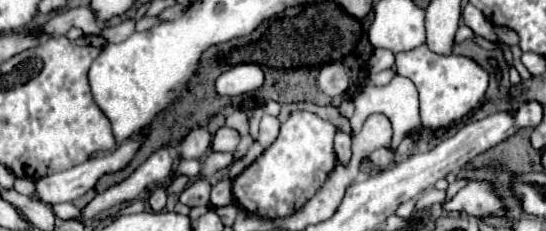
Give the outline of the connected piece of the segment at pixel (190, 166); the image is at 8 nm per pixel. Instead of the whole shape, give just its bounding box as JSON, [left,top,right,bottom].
[171,159,201,179]

